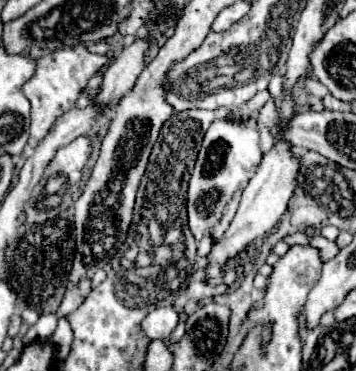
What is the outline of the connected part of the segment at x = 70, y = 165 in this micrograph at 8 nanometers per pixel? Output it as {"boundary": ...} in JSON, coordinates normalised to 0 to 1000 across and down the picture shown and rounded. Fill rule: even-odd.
{"boundary":[[[219,369],[197,391],[163,402],[152,429],[129,450],[129,466],[112,493],[129,493],[135,477],[174,472],[174,477],[185,477],[185,493],[197,493],[191,520],[202,520],[202,509],[213,509],[213,493],[225,493],[230,456],[242,445],[242,434],[253,429],[253,412],[258,412],[258,385],[247,369]]]}

